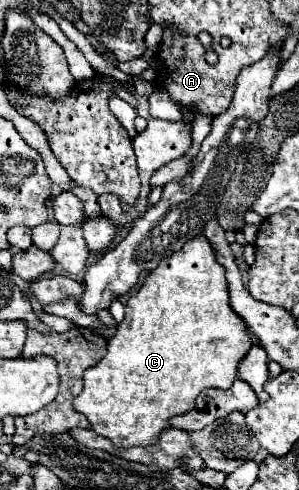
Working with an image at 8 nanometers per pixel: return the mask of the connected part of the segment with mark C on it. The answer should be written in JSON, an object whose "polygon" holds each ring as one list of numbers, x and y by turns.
{"polygon":[[199,235,189,241,179,253,173,253,153,269,143,287,129,297,125,319,117,327,117,335,107,345,103,361,85,371,85,387,75,397,73,409,87,417,97,435,111,439,117,449,135,445,155,445,161,431,169,429,169,419,195,409,195,399,203,389,229,389,237,379,237,365,251,349,247,325,229,305,229,289,223,267,215,261,211,243]]}

